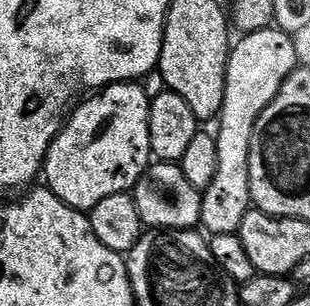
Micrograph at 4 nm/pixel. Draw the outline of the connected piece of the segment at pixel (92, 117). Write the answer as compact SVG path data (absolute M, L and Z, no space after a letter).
M124 81L121 83L109 83L106 87L98 88L94 93L88 94L82 101L74 104L73 110L64 118L58 133L53 137L53 141L47 146L47 152L43 158L41 168L42 182L55 194L61 197L61 201L65 201L65 205L75 207L81 212L90 211L93 205L97 205L97 201L101 201L101 197L109 197L109 193L121 193L122 191L130 192L134 188L144 171L149 166L149 160L152 158L151 146L149 145L149 95L139 88L140 84L135 81Z

